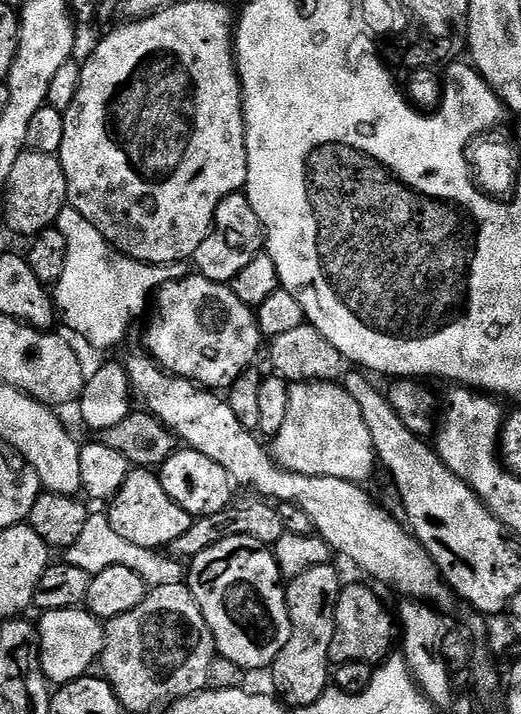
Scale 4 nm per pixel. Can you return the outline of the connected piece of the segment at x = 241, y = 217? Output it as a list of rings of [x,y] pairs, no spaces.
[[[247,195],[227,196],[218,206],[212,223],[212,231],[198,246],[194,257],[194,268],[199,275],[219,284],[228,284],[255,256],[261,255],[266,233],[260,223],[254,206],[250,206]]]

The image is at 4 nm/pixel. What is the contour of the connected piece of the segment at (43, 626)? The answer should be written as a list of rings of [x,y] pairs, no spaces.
[[[84,606],[50,610],[39,618],[41,619],[38,620],[40,665],[49,685],[68,684],[80,676],[89,675],[99,661],[101,650],[104,649],[104,624],[102,621],[92,615]]]

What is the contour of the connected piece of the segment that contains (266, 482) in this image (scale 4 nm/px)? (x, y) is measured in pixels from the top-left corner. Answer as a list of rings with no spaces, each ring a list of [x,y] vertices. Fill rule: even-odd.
[[[141,354],[132,356],[126,360],[128,369],[128,382],[132,386],[135,399],[140,400],[145,409],[176,435],[177,441],[183,442],[187,447],[198,450],[198,454],[206,454],[206,458],[214,458],[226,474],[240,487],[253,488],[257,497],[277,505],[293,504],[298,510],[306,510],[310,514],[310,522],[316,527],[315,535],[321,536],[332,547],[333,553],[345,556],[352,564],[357,564],[368,576],[373,576],[380,584],[388,588],[397,588],[401,597],[411,598],[421,602],[427,602],[437,609],[445,610],[454,601],[454,593],[444,582],[444,577],[436,568],[436,564],[430,558],[430,554],[417,542],[416,537],[399,519],[395,520],[384,508],[379,508],[372,501],[370,493],[359,483],[343,480],[342,478],[322,478],[321,476],[307,476],[306,474],[294,474],[290,470],[281,468],[272,459],[269,449],[259,444],[261,441],[247,428],[234,418],[234,410],[230,410],[227,399],[215,391],[203,386],[197,386],[190,380],[184,380],[181,376],[169,376],[151,356]]]

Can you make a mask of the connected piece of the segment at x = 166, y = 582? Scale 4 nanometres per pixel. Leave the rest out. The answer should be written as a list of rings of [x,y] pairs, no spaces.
[[[93,511],[89,515],[86,527],[82,529],[80,537],[74,541],[74,546],[63,549],[62,560],[70,566],[78,566],[78,570],[86,570],[91,577],[110,566],[127,566],[152,588],[183,584],[186,580],[185,565],[177,557],[164,550],[134,546],[134,542],[126,542],[126,538],[121,538],[114,531],[114,526],[110,526],[108,517],[103,511]]]

